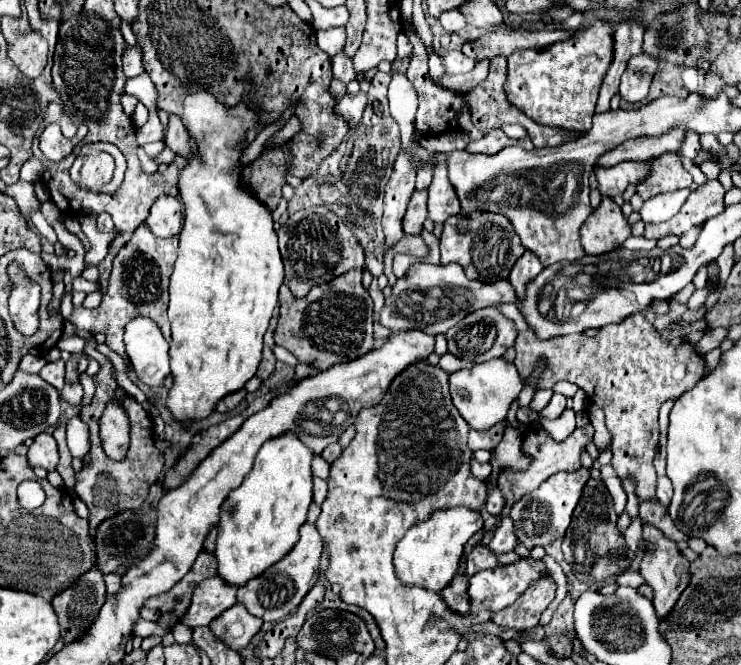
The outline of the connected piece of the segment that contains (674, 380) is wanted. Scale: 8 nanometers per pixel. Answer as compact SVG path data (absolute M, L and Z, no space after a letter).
M510 303L510 305L500 305L500 311L504 311L504 315L508 315L508 319L512 319L516 323L516 329L520 331L514 349L516 349L516 369L520 371L520 379L522 383L528 381L528 377L532 375L534 367L538 361L546 363L546 371L542 371L538 375L536 381L536 389L552 389L558 381L570 381L574 385L578 385L586 395L588 401L594 403L594 395L596 395L596 403L604 415L606 415L606 427L614 437L614 447L612 447L612 467L616 471L616 475L620 479L626 477L636 477L636 495L640 501L656 497L656 469L652 465L654 455L656 455L656 447L658 447L658 437L660 437L660 429L658 429L658 409L664 401L668 399L676 399L680 397L684 391L692 389L694 383L698 383L702 379L702 373L706 369L706 365L702 365L702 359L698 357L698 353L694 351L692 343L686 341L680 347L672 347L668 343L668 339L662 339L660 333L656 331L656 327L644 317L644 313L636 313L630 315L624 323L618 325L608 325L602 331L598 331L596 337L586 337L584 333L578 335L564 335L564 337L552 337L552 339L538 339L534 329L526 323L524 315L520 313L520 309Z

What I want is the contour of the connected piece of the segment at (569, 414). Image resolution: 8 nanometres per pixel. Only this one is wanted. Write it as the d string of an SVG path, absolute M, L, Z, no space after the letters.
M566 409L562 415L555 420L538 419L534 427L539 426L544 429L554 441L564 441L566 437L576 429L576 414L572 409Z

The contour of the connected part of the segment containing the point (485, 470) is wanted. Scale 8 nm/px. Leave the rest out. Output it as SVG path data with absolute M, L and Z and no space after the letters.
M472 457L472 461L470 461L470 471L472 471L472 475L478 477L480 481L486 481L488 475L492 473L492 467L490 467L488 463L478 463L478 461Z

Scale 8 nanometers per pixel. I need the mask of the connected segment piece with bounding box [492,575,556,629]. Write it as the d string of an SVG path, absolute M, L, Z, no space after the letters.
M544 575L528 585L528 589L516 599L514 605L492 615L492 621L504 627L516 629L532 629L546 607L552 603L556 591L556 583L550 575Z

